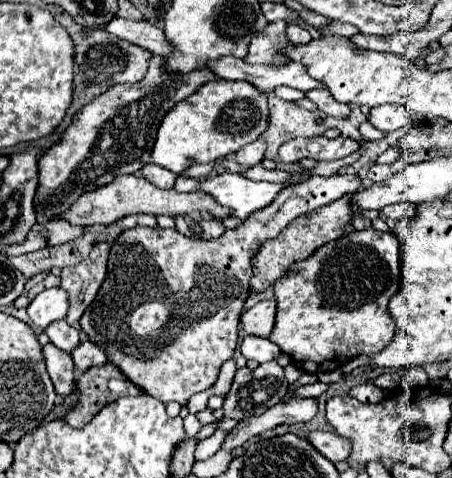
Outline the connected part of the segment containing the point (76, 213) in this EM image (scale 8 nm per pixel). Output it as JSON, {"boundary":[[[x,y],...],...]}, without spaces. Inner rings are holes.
{"boundary":[[[140,173],[118,177],[118,181],[112,181],[110,185],[98,187],[90,193],[82,193],[82,197],[66,211],[62,213],[60,219],[68,221],[70,225],[80,225],[80,227],[90,227],[90,225],[110,225],[116,223],[118,219],[126,215],[136,215],[136,213],[150,213],[150,215],[190,215],[198,211],[210,211],[216,217],[226,217],[230,215],[228,209],[220,207],[210,195],[202,191],[192,191],[192,193],[180,193],[176,189],[158,189],[150,181],[146,181]]]}

